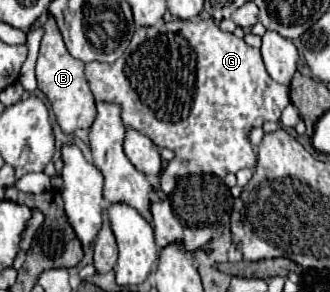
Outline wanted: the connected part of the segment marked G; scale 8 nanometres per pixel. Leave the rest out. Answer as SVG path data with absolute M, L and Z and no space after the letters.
M176 18L172 22L138 28L124 56L114 64L86 64L86 80L98 102L110 102L122 108L122 122L126 126L146 134L156 146L176 152L176 158L168 162L160 176L164 194L172 192L180 176L216 174L224 178L230 172L236 174L240 168L252 168L256 164L256 154L248 142L248 130L252 126L262 126L266 120L278 122L282 110L290 104L288 86L268 76L260 50L248 46L230 32L222 32L212 18L196 22Z

